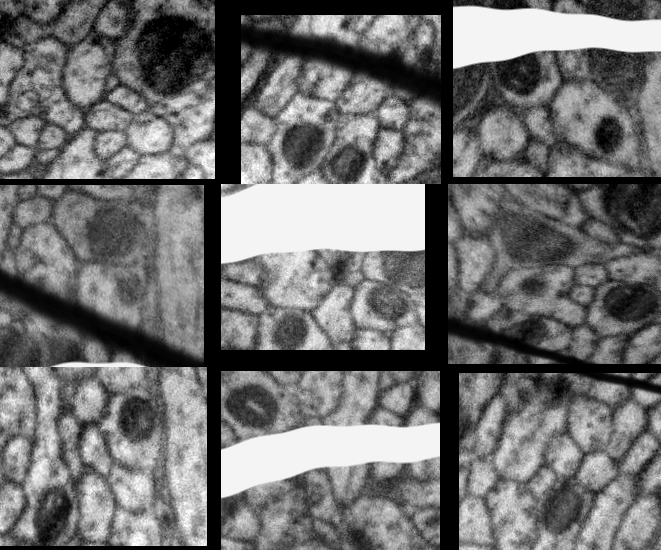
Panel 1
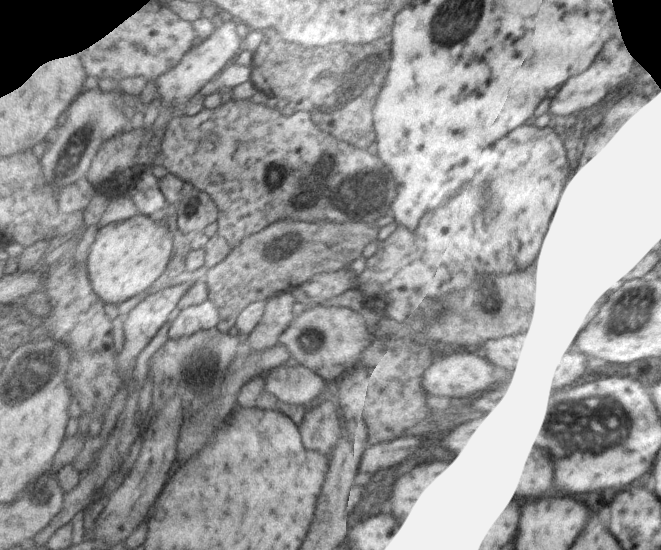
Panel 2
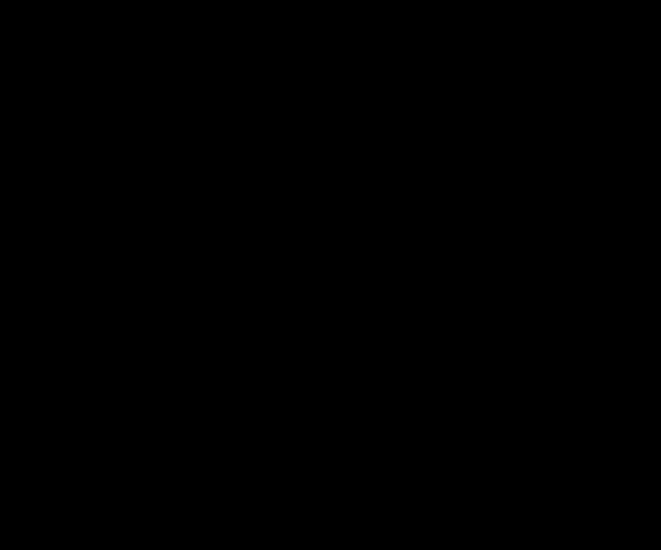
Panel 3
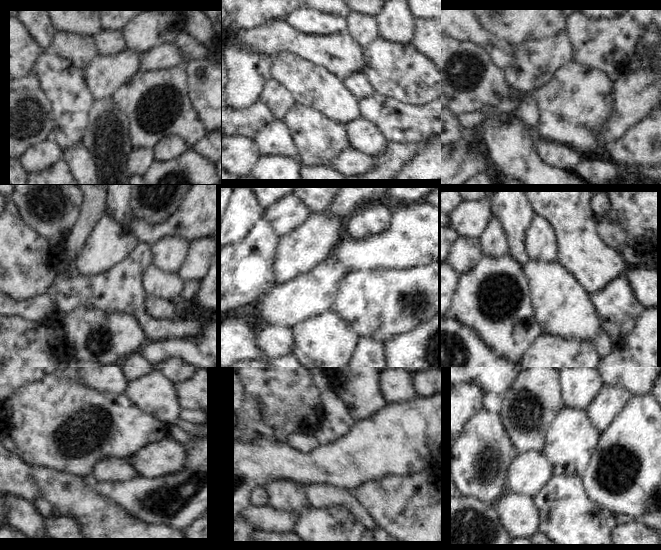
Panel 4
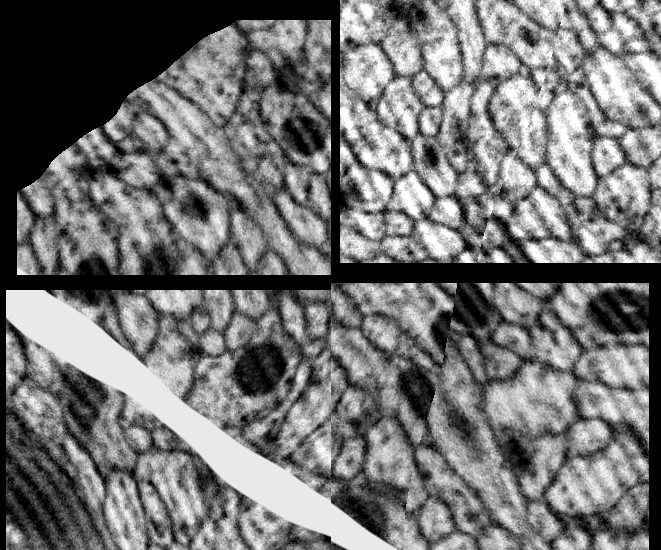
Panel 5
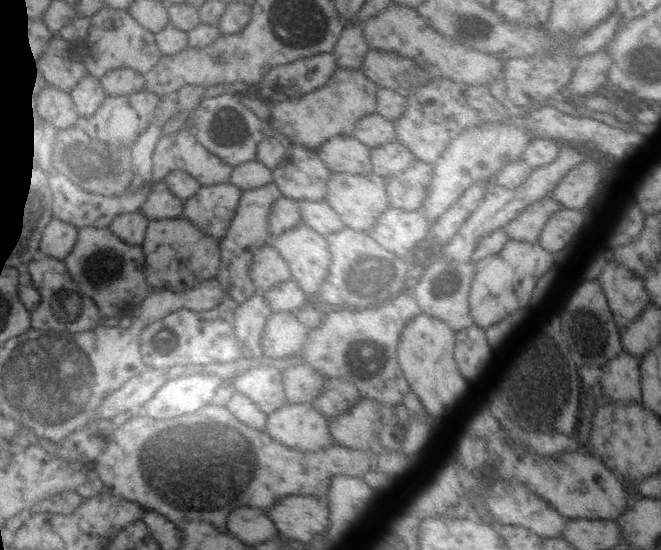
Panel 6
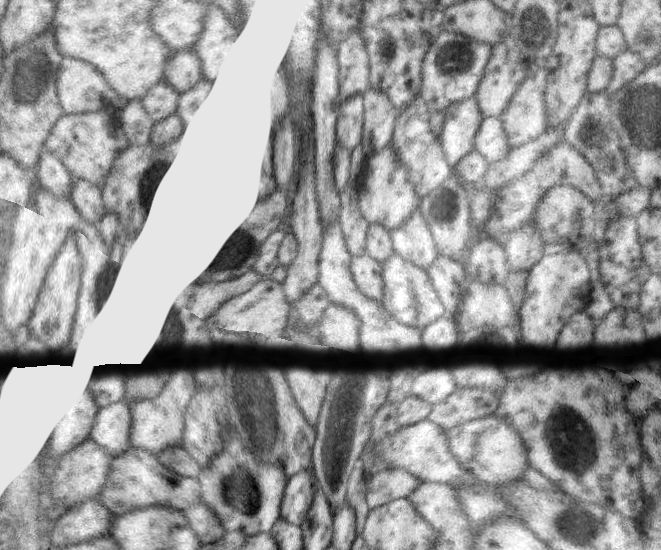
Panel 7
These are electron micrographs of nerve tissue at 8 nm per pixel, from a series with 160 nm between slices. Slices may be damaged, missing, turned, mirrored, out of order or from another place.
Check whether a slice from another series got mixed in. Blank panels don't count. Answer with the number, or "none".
2

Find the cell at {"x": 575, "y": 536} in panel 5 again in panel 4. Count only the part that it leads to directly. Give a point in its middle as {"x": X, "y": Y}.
{"x": 647, "y": 282}

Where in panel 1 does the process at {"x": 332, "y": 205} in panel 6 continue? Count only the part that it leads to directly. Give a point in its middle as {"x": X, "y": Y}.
{"x": 630, "y": 419}

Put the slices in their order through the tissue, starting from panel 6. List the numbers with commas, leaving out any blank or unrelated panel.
6, 1, 4, 5, 7

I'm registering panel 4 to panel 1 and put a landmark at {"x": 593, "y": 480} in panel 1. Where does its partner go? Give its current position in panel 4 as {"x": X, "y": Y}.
{"x": 373, "y": 142}

